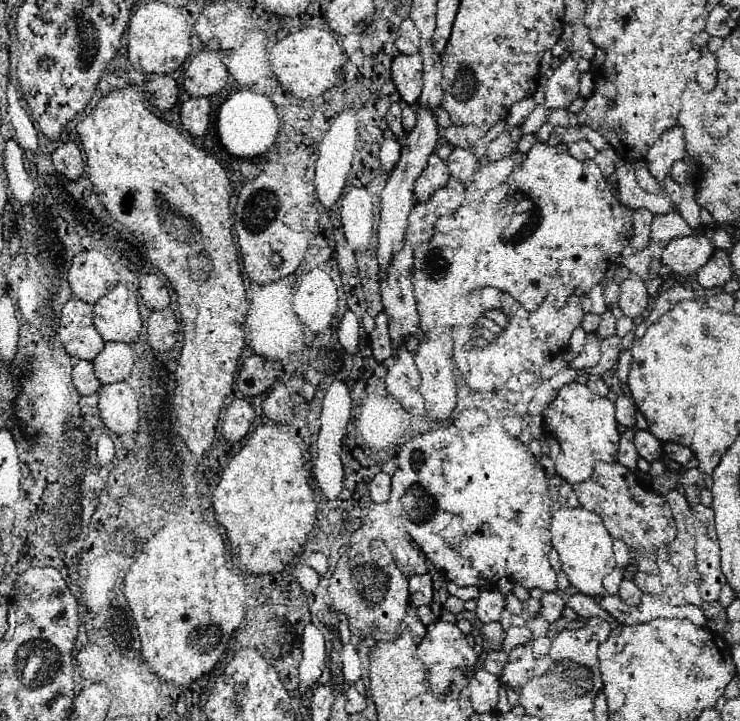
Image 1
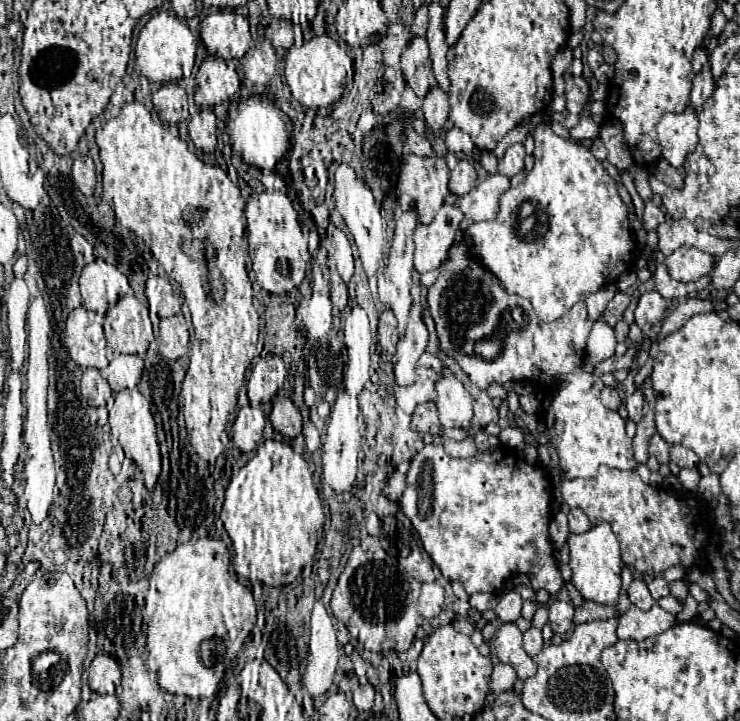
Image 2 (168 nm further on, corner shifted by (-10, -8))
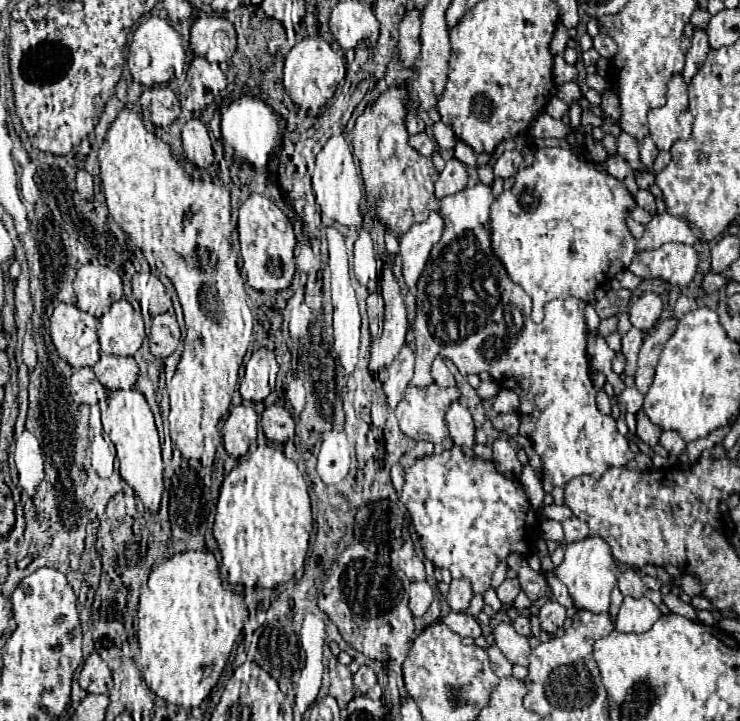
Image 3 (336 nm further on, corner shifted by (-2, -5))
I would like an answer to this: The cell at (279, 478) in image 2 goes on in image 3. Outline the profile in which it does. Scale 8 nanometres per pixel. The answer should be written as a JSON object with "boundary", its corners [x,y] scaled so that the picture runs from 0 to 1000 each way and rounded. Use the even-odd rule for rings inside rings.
{"boundary":[[[351,616],[341,630],[324,638],[324,644],[303,663],[292,705],[292,724],[286,735],[300,768],[300,785],[305,788],[311,802],[319,799],[319,774],[324,779],[327,793],[335,796],[354,816],[370,816],[397,802],[400,788],[405,788],[414,774],[416,746],[422,738],[422,707],[416,674],[403,646],[389,638],[381,624],[362,616]]]}

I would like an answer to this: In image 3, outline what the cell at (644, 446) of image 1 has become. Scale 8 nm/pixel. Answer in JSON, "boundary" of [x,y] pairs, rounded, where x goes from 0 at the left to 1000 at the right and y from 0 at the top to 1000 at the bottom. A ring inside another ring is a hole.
{"boundary":[[[862,571],[862,574],[859,574],[859,583],[862,583],[862,596],[859,596],[859,599],[862,599],[865,610],[873,613],[878,621],[884,621],[884,619],[889,616],[889,610],[892,610],[895,596],[892,596],[889,591],[884,591],[870,571]]]}

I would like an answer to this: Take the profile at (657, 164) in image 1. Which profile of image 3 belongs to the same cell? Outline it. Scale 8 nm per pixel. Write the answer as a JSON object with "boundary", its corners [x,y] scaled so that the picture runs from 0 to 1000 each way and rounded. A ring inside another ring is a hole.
{"boundary":[[[922,105],[905,111],[900,144],[876,155],[876,175],[889,208],[905,208],[919,191],[932,191],[935,158],[930,155],[930,122]]]}

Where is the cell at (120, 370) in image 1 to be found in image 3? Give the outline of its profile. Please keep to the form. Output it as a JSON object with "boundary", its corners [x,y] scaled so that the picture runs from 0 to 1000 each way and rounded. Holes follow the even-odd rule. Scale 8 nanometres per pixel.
{"boundary":[[[138,491],[127,508],[127,519],[146,541],[176,541],[186,521],[186,505],[178,494],[146,494]]]}

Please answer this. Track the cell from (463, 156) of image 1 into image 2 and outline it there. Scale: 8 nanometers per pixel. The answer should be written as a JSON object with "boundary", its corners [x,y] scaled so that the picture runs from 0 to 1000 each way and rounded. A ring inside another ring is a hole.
{"boundary":[[[624,221],[619,223],[619,229],[608,237],[608,268],[614,268],[616,273],[624,273],[630,268],[635,268],[643,259],[643,234],[641,226],[635,221]]]}

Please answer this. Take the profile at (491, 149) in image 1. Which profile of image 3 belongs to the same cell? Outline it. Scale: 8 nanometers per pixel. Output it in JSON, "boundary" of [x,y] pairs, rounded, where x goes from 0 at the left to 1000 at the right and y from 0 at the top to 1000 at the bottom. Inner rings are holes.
{"boundary":[[[681,208],[678,214],[670,216],[670,225],[668,225],[668,244],[676,244],[676,247],[689,247],[700,239],[705,227],[705,214],[700,208]]]}

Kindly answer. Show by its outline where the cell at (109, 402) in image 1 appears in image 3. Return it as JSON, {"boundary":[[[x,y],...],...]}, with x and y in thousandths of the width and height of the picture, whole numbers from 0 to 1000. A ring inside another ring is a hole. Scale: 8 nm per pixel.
{"boundary":[[[186,541],[149,544],[146,566],[138,571],[138,591],[141,591],[141,602],[157,619],[165,663],[181,677],[192,699],[200,707],[211,710],[216,705],[216,693],[222,682],[222,666],[219,666],[222,649],[219,649],[216,613],[214,613],[214,599],[208,591],[208,577],[203,563],[197,560],[197,552]]]}

